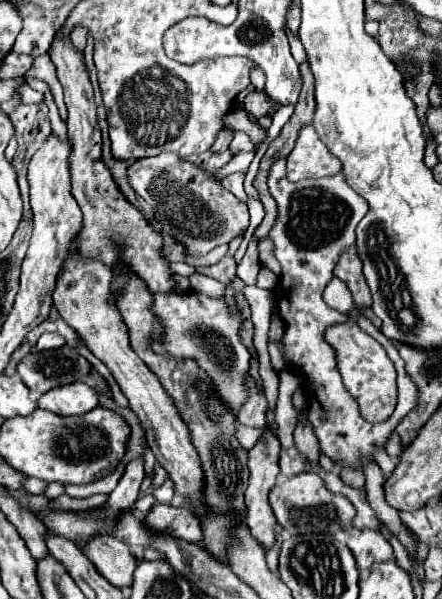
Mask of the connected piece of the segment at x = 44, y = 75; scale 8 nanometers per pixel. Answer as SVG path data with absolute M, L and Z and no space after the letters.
M48 54L36 57L31 69L25 74L24 78L36 77L46 82L53 93L54 101L57 105L61 119L66 122L67 108L64 103L63 88L57 78L56 67Z

